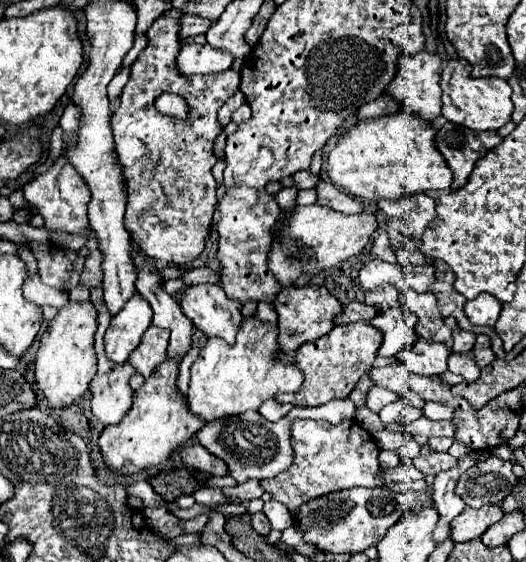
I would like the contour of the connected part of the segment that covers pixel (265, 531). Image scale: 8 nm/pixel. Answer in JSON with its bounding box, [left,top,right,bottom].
[251,513,271,535]

